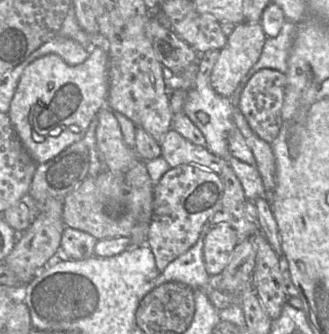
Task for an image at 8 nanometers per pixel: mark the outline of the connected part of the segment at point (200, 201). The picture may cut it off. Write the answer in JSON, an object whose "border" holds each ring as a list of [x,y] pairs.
{"border":[[[193,165],[168,170],[153,189],[152,216],[146,245],[151,249],[161,272],[197,241],[203,226],[220,209],[223,183],[217,173]]]}

